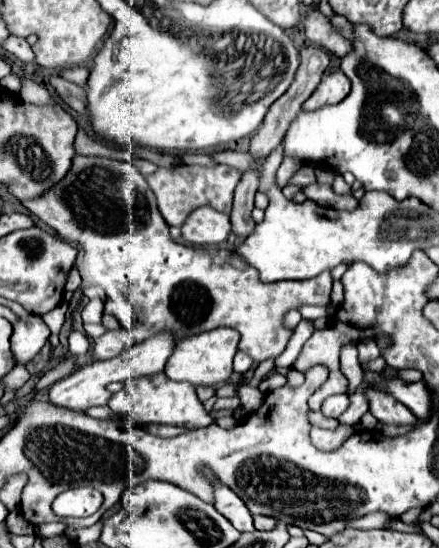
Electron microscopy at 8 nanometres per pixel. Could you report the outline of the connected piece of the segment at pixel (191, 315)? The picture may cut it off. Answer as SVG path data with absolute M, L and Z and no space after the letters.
M75 155L71 169L57 185L21 203L61 239L80 249L75 266L82 278L89 279L83 294L89 299L105 298L104 312L113 315L137 343L159 331L173 331L185 339L217 327L231 327L241 333L239 349L261 363L285 351L293 335L283 325L289 309L331 301L329 273L321 273L313 281L263 283L259 273L235 251L173 243L153 191L137 167L127 161Z

